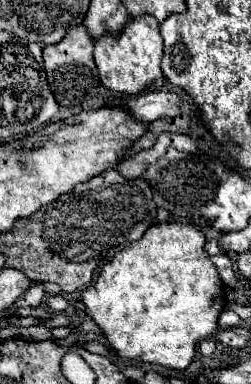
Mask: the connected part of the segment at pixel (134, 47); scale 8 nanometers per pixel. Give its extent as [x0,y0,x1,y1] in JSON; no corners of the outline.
[95,16,163,94]

